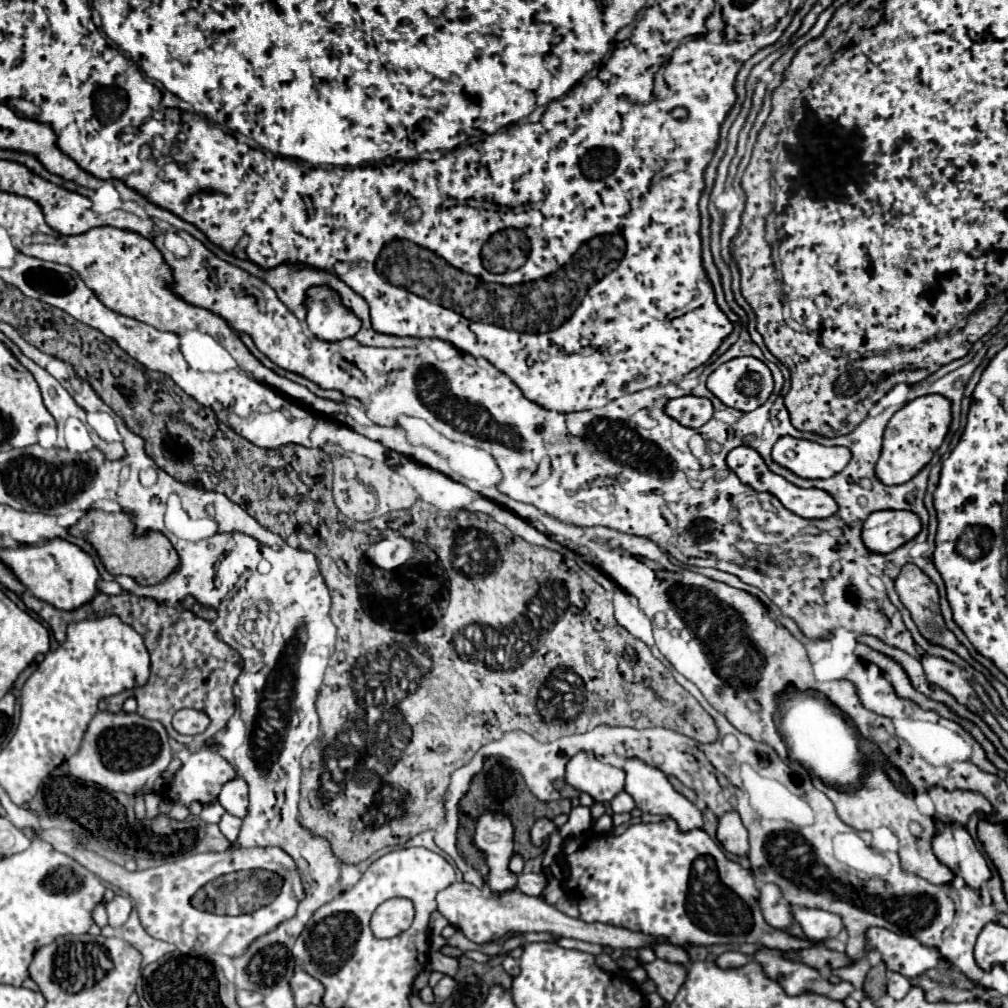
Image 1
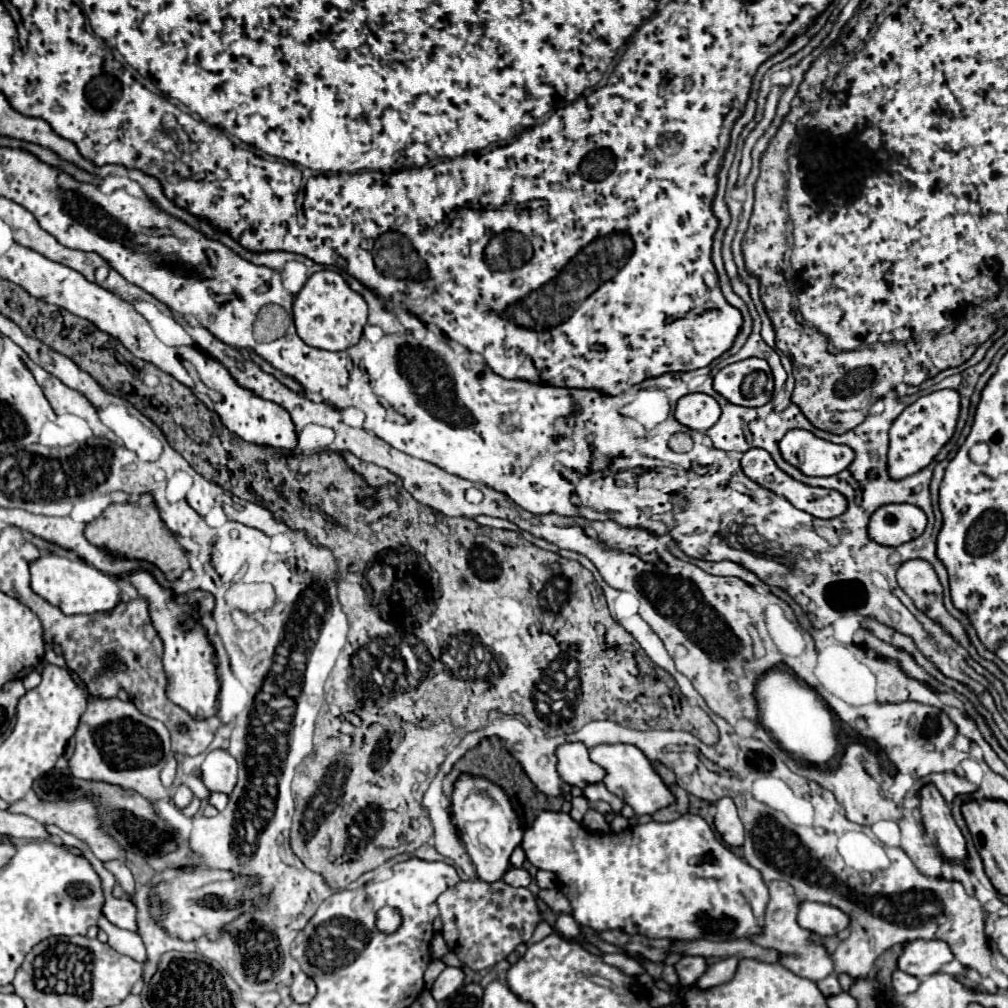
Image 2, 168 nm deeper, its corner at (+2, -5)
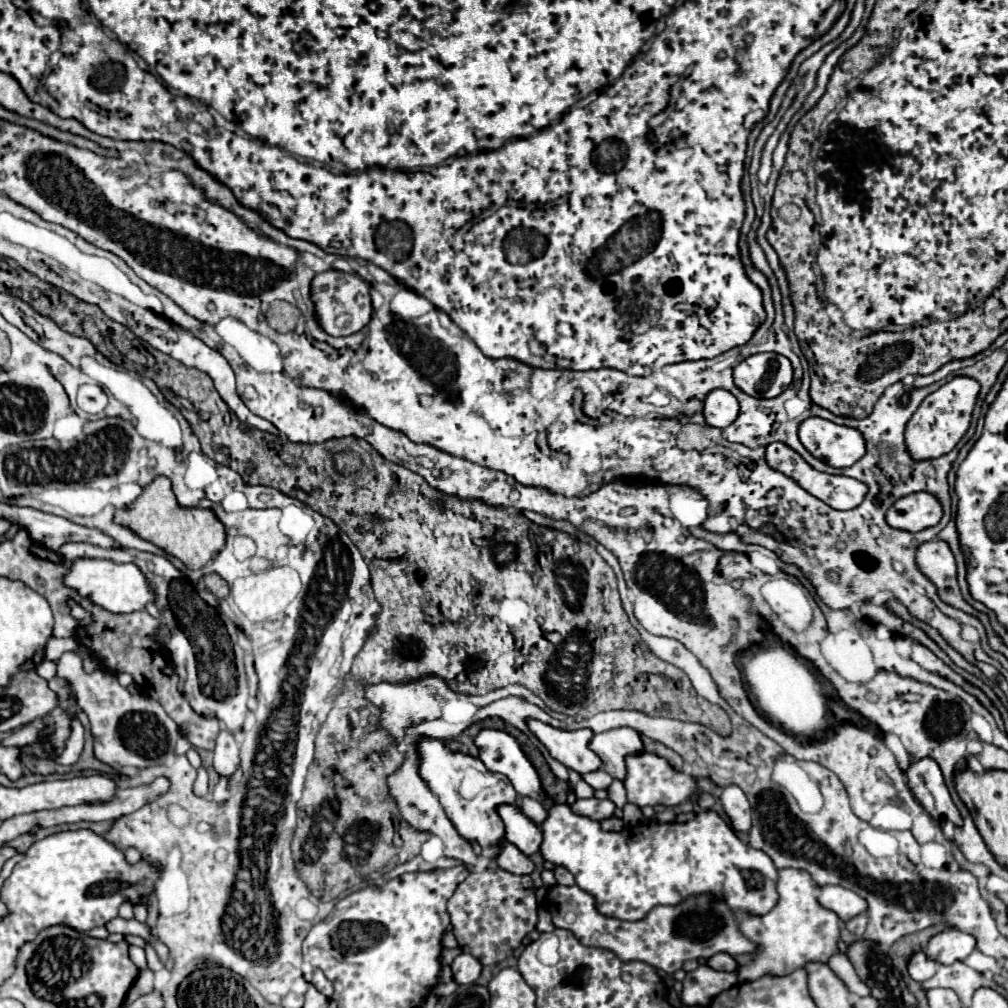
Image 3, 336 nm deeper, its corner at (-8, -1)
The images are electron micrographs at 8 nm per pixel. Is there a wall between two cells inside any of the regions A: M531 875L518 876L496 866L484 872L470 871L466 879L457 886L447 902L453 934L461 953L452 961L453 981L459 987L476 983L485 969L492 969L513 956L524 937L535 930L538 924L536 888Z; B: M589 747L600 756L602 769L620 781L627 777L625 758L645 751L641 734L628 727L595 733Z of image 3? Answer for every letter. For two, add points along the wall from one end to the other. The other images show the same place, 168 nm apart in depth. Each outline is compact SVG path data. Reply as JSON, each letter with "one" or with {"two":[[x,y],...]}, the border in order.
{"A":{"two":[[461,953],[469,953],[484,969]]},"B":"one"}

